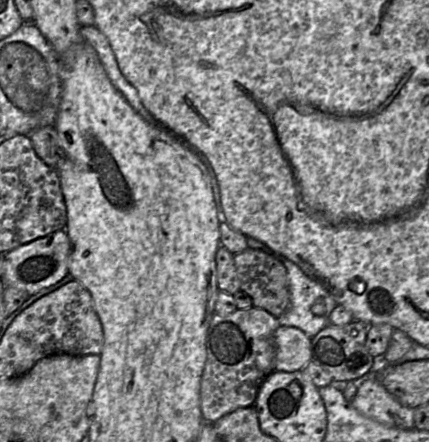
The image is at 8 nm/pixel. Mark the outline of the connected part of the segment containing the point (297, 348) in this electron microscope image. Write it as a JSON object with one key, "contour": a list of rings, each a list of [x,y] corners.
{"contour":[[[278,327],[274,344],[276,371],[296,372],[312,360],[311,338],[297,327]]]}

